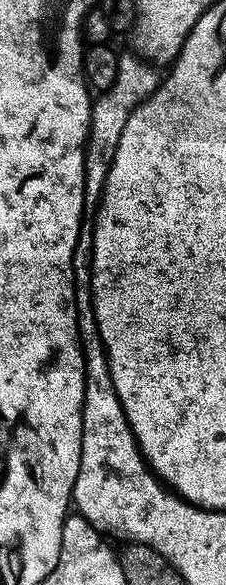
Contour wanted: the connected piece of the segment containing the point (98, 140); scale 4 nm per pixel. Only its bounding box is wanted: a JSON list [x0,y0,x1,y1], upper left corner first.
[84,52,159,215]

